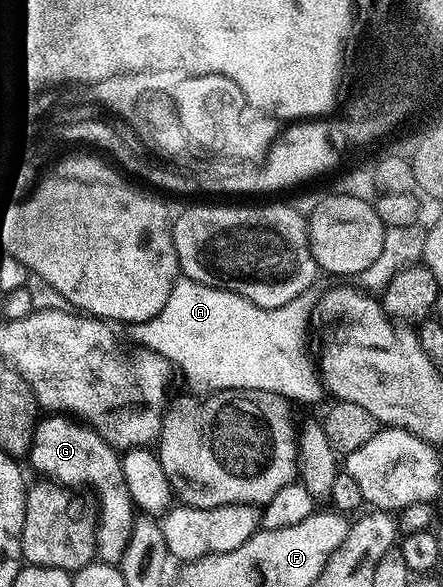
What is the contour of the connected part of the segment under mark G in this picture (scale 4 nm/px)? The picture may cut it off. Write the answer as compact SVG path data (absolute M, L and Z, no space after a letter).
M47 414L35 426L29 461L47 478L54 478L64 486L79 490L84 484L99 495L103 504L111 504L100 513L97 520L95 554L107 564L119 564L129 546L131 527L137 519L131 503L129 486L125 486L125 474L120 453L101 438L87 424L66 414Z

